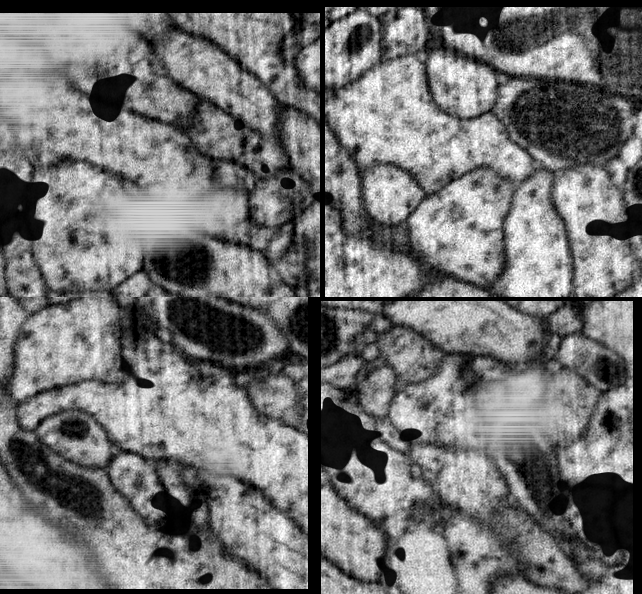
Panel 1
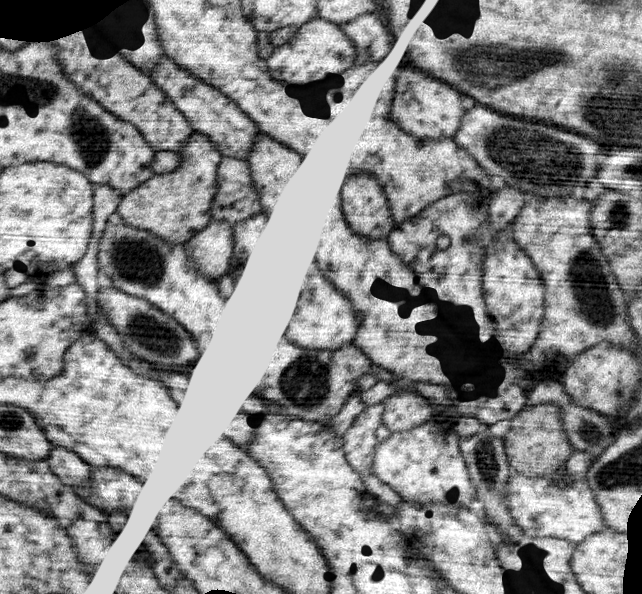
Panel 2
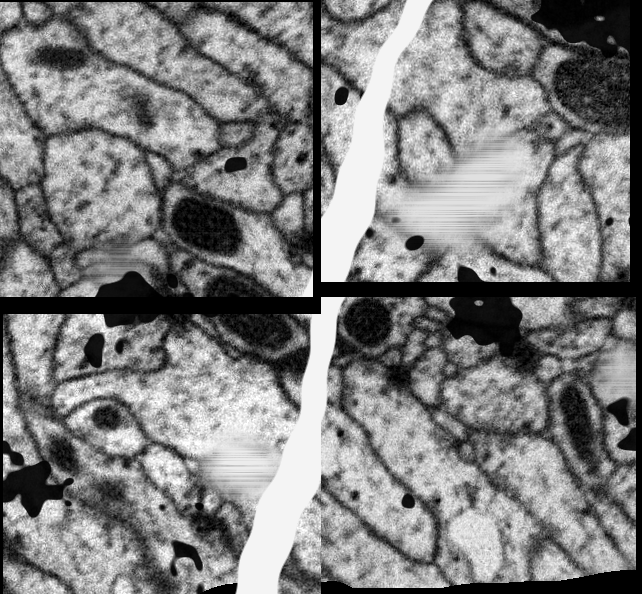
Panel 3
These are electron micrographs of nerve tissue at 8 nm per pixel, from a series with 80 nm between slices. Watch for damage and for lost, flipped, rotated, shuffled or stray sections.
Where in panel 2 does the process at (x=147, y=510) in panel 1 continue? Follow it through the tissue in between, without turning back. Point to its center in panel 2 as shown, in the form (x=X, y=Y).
(x=66, y=466)

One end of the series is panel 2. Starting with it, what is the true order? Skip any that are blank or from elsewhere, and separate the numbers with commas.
2, 3, 1

